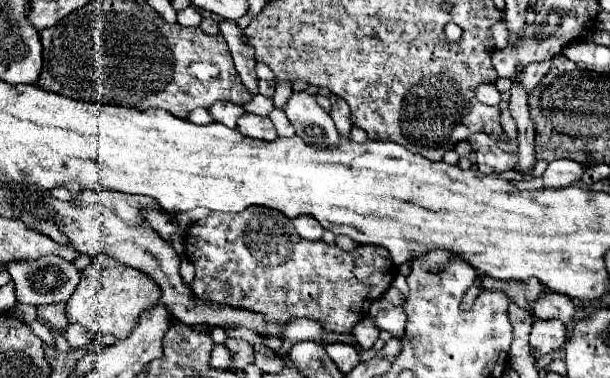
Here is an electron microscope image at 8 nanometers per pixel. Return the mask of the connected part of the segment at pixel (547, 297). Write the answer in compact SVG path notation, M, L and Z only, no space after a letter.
M546 292L542 294L534 304L532 304L532 312L536 318L540 320L552 320L558 318L564 324L574 320L574 304L568 296L556 294L556 292Z

